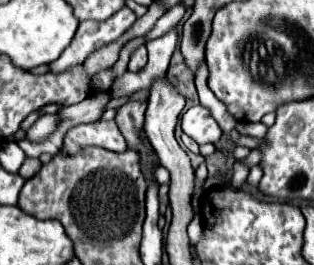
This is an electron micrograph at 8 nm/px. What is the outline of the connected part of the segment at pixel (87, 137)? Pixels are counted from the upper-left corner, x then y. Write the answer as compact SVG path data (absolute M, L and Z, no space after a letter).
M100 121L100 123L72 127L72 131L68 131L64 137L62 149L68 153L76 153L90 145L102 147L108 151L116 151L116 153L128 149L126 139L122 137L122 133L114 121Z

